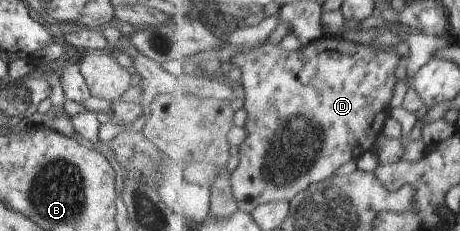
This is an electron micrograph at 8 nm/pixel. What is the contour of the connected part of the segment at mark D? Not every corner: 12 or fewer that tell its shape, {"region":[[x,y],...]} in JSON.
{"region":[[324,35],[235,59],[238,210],[371,152],[397,48]]}

